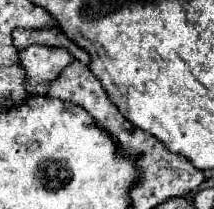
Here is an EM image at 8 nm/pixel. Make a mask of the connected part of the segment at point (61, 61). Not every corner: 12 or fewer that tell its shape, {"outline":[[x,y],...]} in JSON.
{"outline":[[30,45],[20,53],[26,89],[46,93],[74,57],[68,49]]}

